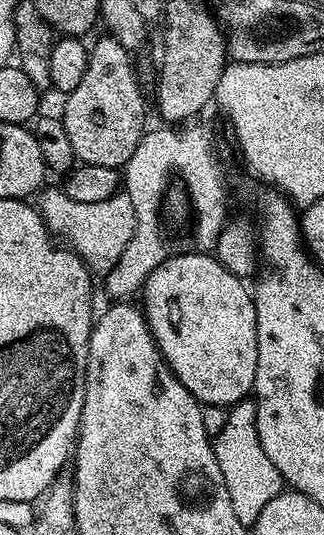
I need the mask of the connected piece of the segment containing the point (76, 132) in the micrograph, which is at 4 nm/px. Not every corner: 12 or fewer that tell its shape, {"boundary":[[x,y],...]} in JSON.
{"boundary":[[89,47],[59,117],[81,163],[121,169],[147,130],[134,56]]}

